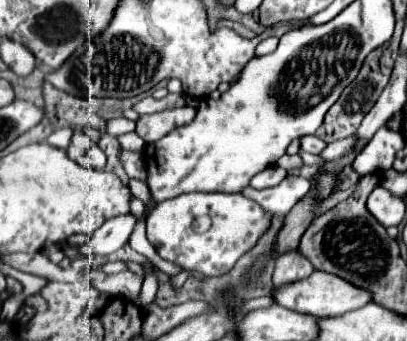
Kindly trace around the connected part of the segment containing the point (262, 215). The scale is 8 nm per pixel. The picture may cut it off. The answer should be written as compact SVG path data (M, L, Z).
M131 179L129 189L133 197L141 199L145 207L149 207L147 215L147 237L157 249L159 257L165 261L173 261L183 265L187 271L199 271L203 275L223 275L227 273L235 261L255 247L259 237L269 229L271 217L259 203L243 197L241 193L183 193L173 199L165 199L163 203L151 203L151 191L143 181Z

